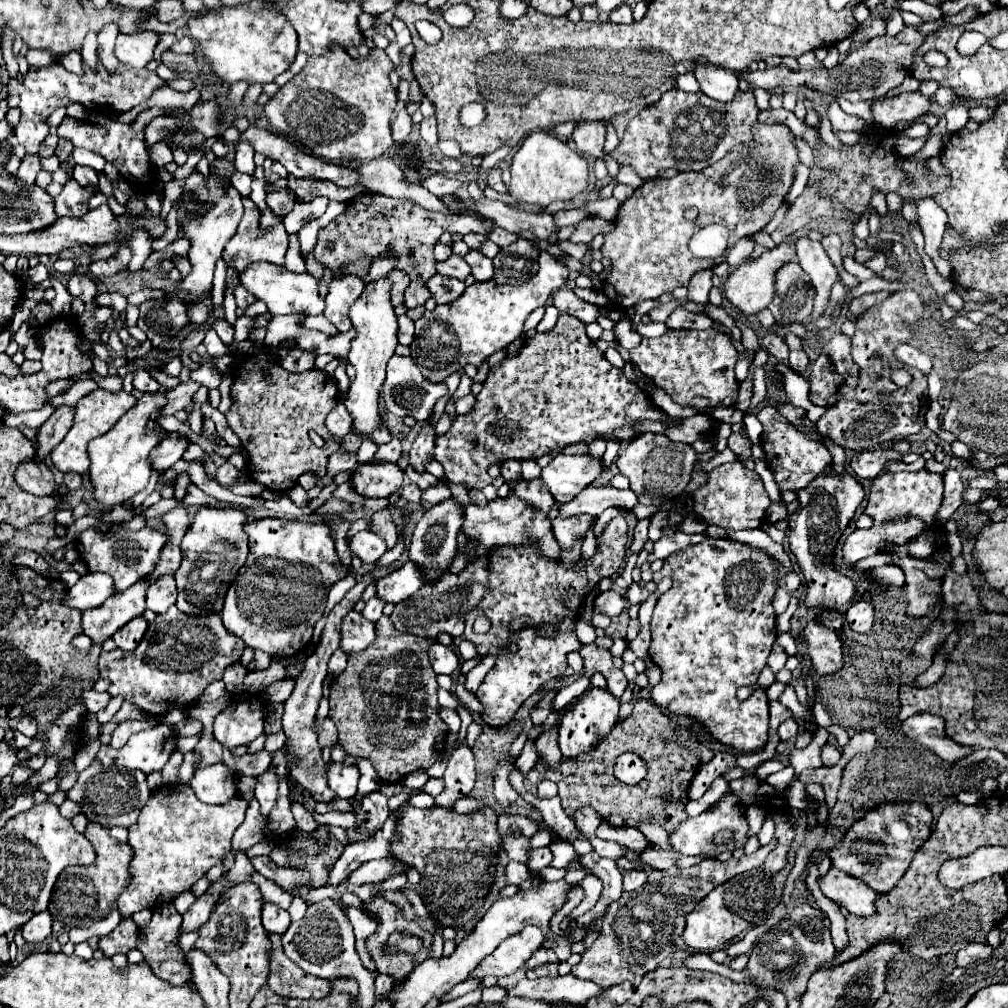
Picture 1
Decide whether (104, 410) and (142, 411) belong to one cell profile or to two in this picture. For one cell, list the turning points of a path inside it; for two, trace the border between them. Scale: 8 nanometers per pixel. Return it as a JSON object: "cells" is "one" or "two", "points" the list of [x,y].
{"cells":"two","points":[[88,473],[90,468],[88,445],[95,438],[109,432],[123,417],[123,414],[126,414],[135,406],[138,400]]}

